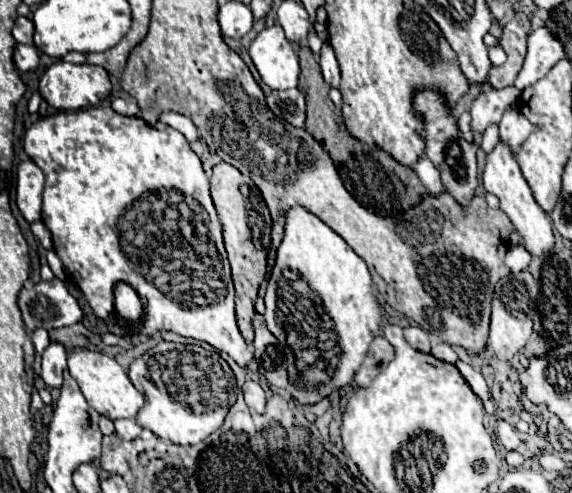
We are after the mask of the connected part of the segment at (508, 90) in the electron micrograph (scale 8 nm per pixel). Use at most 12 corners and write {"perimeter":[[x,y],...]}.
{"perimeter":[[515,85],[485,91],[473,101],[471,131],[483,135],[518,103]]}

